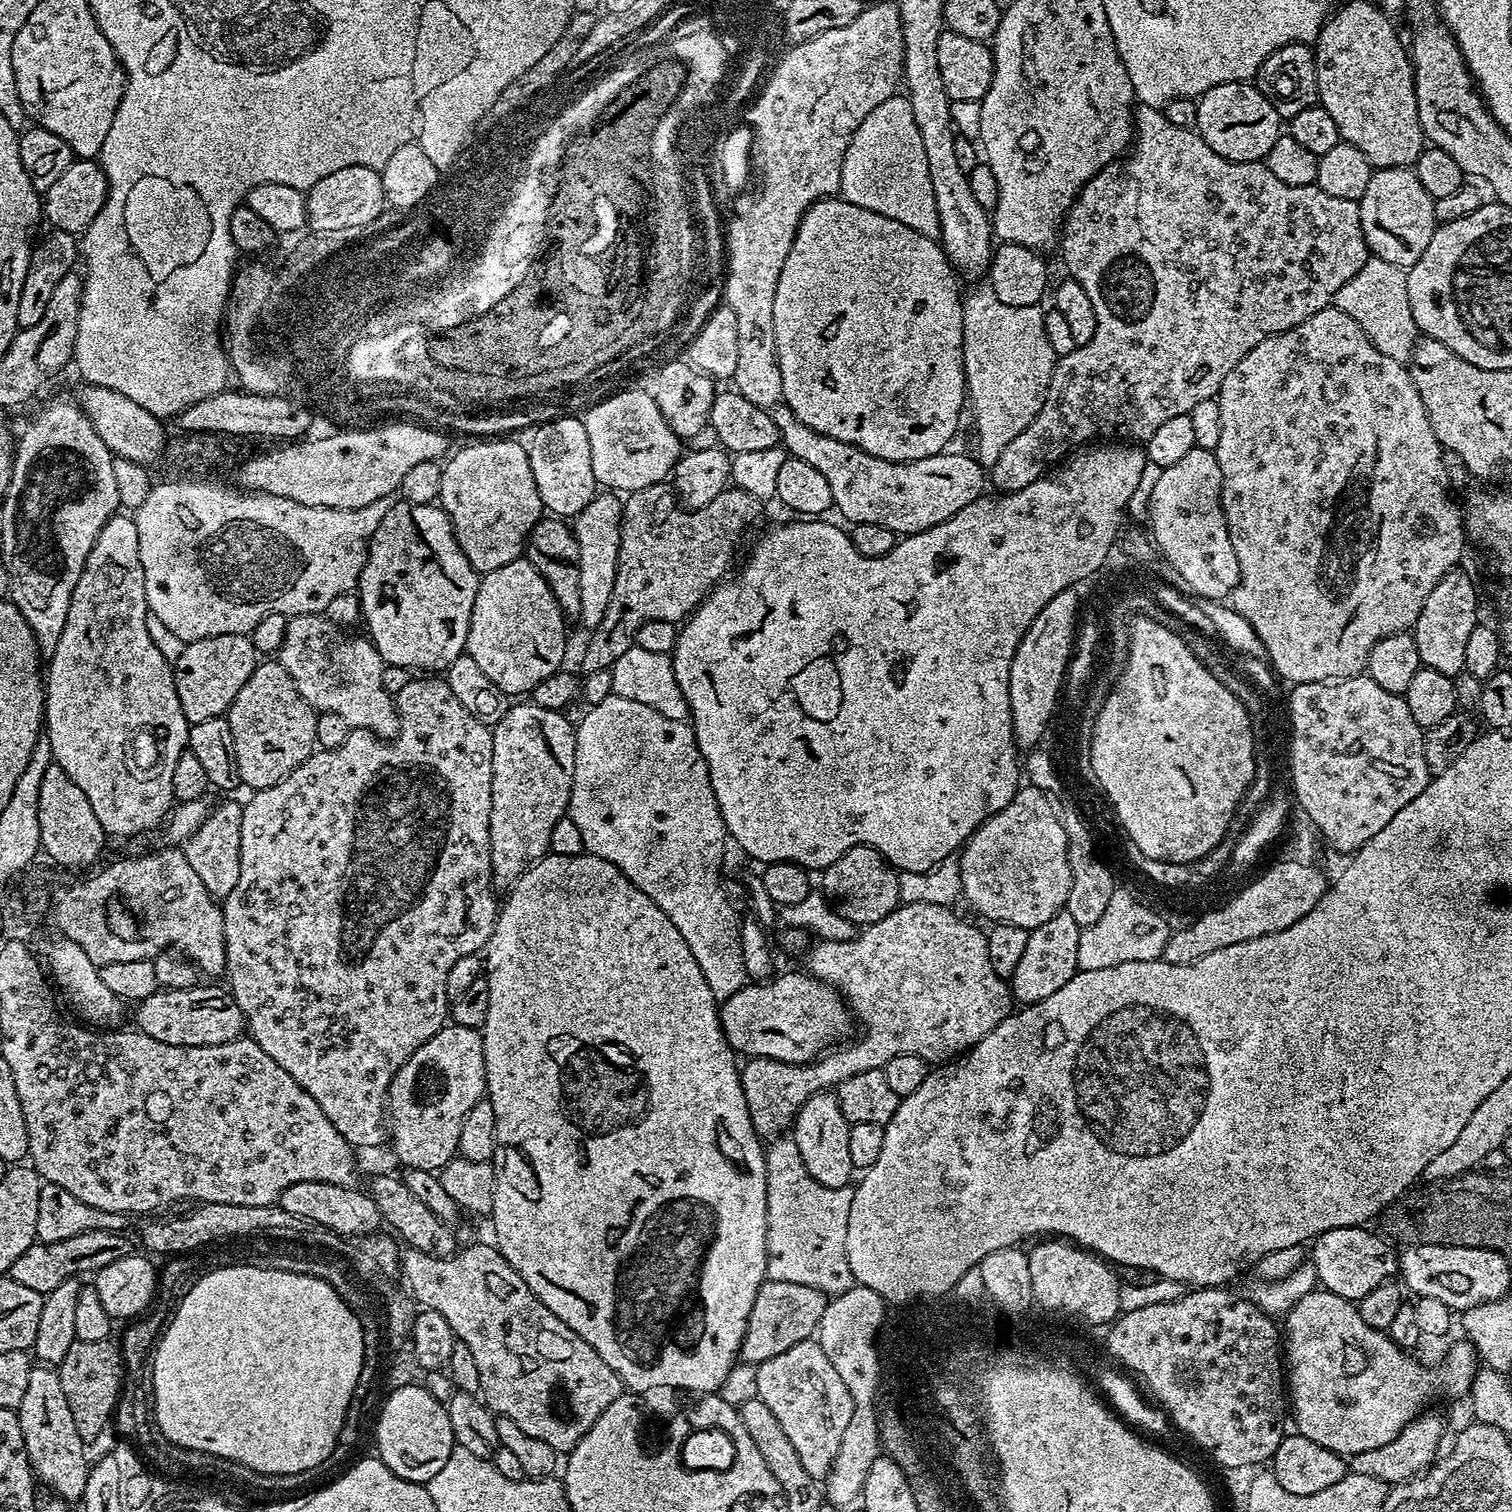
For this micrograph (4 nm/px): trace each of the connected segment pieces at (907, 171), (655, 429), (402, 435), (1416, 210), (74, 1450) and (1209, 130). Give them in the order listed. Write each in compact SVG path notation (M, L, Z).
M893 94L874 106L856 127L852 141L840 167L839 195L862 210L874 210L923 236L939 237L934 192L930 190L930 174L926 166L926 150L922 150L922 134L914 122L907 95Z
M628 388L607 396L597 399L593 408L582 416L597 485L627 494L667 481L680 461L682 440L662 418L651 391Z
M384 422L375 428L335 431L330 437L317 435L269 447L272 448L269 452L260 452L241 466L239 487L249 493L265 492L290 498L290 502L302 502L302 506L370 506L370 502L391 497L410 466L427 460L439 461L449 451L443 431L426 428L417 422L407 423Z
M1411 167L1375 169L1366 186L1366 194L1362 194L1358 203L1362 234L1369 253L1393 266L1405 270L1412 268L1414 262L1422 258L1426 246L1430 246L1430 238L1434 238L1438 227L1434 214L1436 201L1422 190L1422 182L1418 182L1415 171Z
M32 1367L30 1382L26 1385L26 1394L22 1397L18 1415L33 1477L43 1487L45 1484L51 1495L69 1502L79 1501L86 1490L90 1459L84 1453L86 1442L78 1434L78 1426L74 1426L66 1394L62 1391L60 1374L55 1367Z
M1226 82L1206 90L1196 104L1195 131L1222 158L1257 162L1267 157L1270 146L1282 135L1282 118L1252 82Z

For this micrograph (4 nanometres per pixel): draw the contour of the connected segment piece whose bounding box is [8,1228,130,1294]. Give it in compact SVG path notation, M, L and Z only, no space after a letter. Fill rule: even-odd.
M106 1228L90 1230L82 1234L74 1234L74 1238L55 1240L49 1244L39 1242L32 1244L18 1257L18 1262L10 1266L8 1276L14 1282L22 1282L30 1290L38 1290L46 1294L54 1290L62 1282L83 1277L83 1272L95 1274L102 1266L110 1266L110 1262L118 1262L118 1258L129 1255L130 1248L119 1232L109 1232Z

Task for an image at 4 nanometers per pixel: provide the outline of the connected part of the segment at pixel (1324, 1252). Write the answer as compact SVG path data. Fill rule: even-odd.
M1337 1226L1334 1230L1326 1230L1311 1241L1310 1262L1323 1291L1359 1302L1366 1298L1366 1294L1370 1294L1370 1290L1374 1290L1374 1286L1383 1284L1397 1275L1397 1249L1392 1249L1392 1244L1383 1235L1375 1236L1374 1233L1367 1232L1368 1230L1364 1226Z

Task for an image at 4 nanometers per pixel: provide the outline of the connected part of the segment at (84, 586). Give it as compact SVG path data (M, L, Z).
M128 514L112 516L98 534L90 554L86 558L86 566L82 570L82 578L78 578L78 586L74 586L74 598L70 598L70 614L66 614L66 626L62 626L62 638L58 638L58 646L46 664L46 691L44 694L44 718L46 735L52 747L52 758L58 767L70 776L70 781L86 794L86 799L94 808L104 831L109 837L140 836L143 832L152 832L167 821L173 807L172 779L174 765L178 762L178 754L188 747L189 723L186 714L182 714L182 702L178 702L178 690L172 677L173 665L164 657L162 649L156 645L152 632L148 629L150 613L146 602L146 578L142 574L142 558L138 558L138 526L135 519Z

